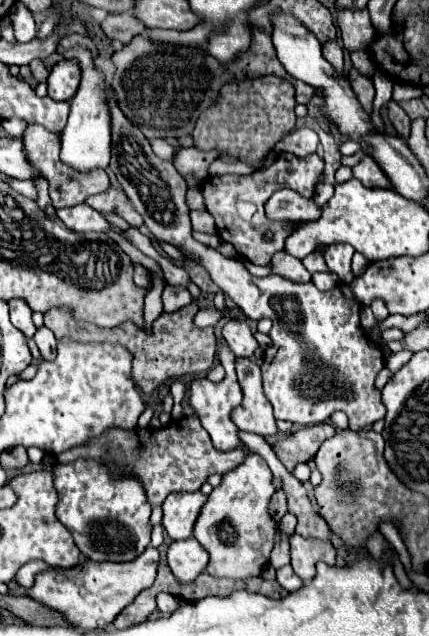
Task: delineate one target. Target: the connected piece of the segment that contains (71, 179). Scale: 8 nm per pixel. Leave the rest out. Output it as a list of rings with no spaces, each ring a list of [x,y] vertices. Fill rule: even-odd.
[[[28,126],[26,132],[24,132],[22,142],[24,142],[24,152],[26,152],[26,158],[28,158],[30,166],[34,170],[38,170],[40,176],[44,176],[50,184],[50,198],[52,198],[54,208],[66,208],[66,206],[82,204],[88,196],[106,192],[110,188],[110,182],[106,182],[106,178],[102,178],[102,176],[76,174],[74,170],[68,170],[68,166],[64,166],[58,158],[60,138],[56,138],[56,134],[48,132],[48,130],[44,130],[44,126]]]

